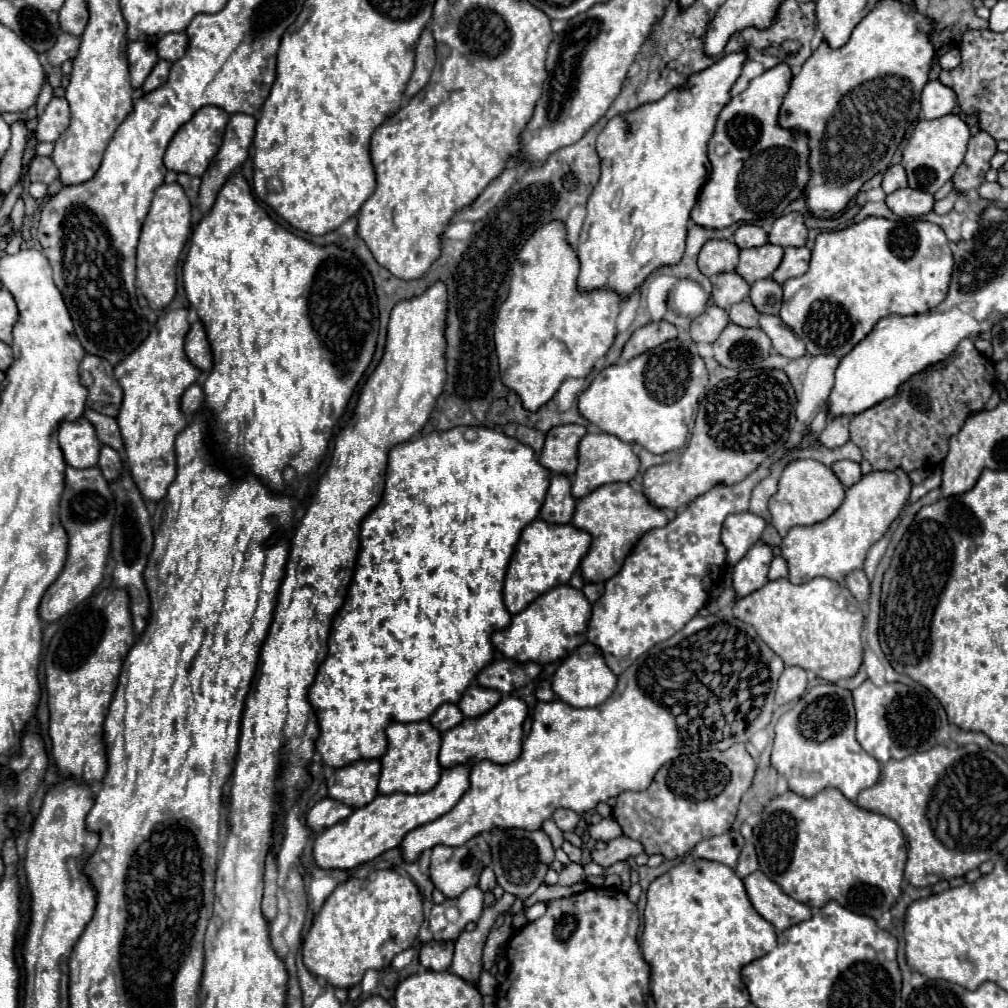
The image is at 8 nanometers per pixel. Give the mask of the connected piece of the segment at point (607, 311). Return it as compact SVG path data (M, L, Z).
M550 222L548 226L536 230L536 234L532 234L532 238L518 252L512 266L514 276L510 282L510 294L498 312L494 324L494 342L504 386L514 390L520 396L522 406L530 412L536 412L550 402L566 378L584 378L592 370L594 362L602 358L614 342L622 298L610 290L580 294L576 290L578 268L578 256L566 242L566 228L562 222Z

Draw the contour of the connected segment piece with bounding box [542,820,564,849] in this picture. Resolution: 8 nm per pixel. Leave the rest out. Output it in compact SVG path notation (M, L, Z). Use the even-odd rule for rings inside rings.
M546 820L544 824L542 824L542 830L550 836L550 840L552 840L552 846L554 849L561 848L564 842L564 834L562 834L562 830L552 822L552 820Z

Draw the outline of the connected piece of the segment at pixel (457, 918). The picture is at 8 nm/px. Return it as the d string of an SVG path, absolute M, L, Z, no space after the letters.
M478 886L464 890L454 900L446 900L444 904L434 904L428 916L430 932L436 942L456 940L468 922L476 922L482 914L484 894Z

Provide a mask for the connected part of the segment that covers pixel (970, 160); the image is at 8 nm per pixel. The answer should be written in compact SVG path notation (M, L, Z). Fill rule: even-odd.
M978 132L974 138L970 138L964 162L952 176L954 190L968 192L972 188L978 188L984 182L986 172L990 170L990 158L994 154L996 154L996 140L990 134Z

